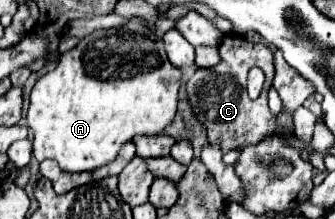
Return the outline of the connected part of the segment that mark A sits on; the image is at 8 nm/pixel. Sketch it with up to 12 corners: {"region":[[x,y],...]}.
{"region":[[141,17],[35,83],[33,155],[111,163],[173,121],[181,71]]}

